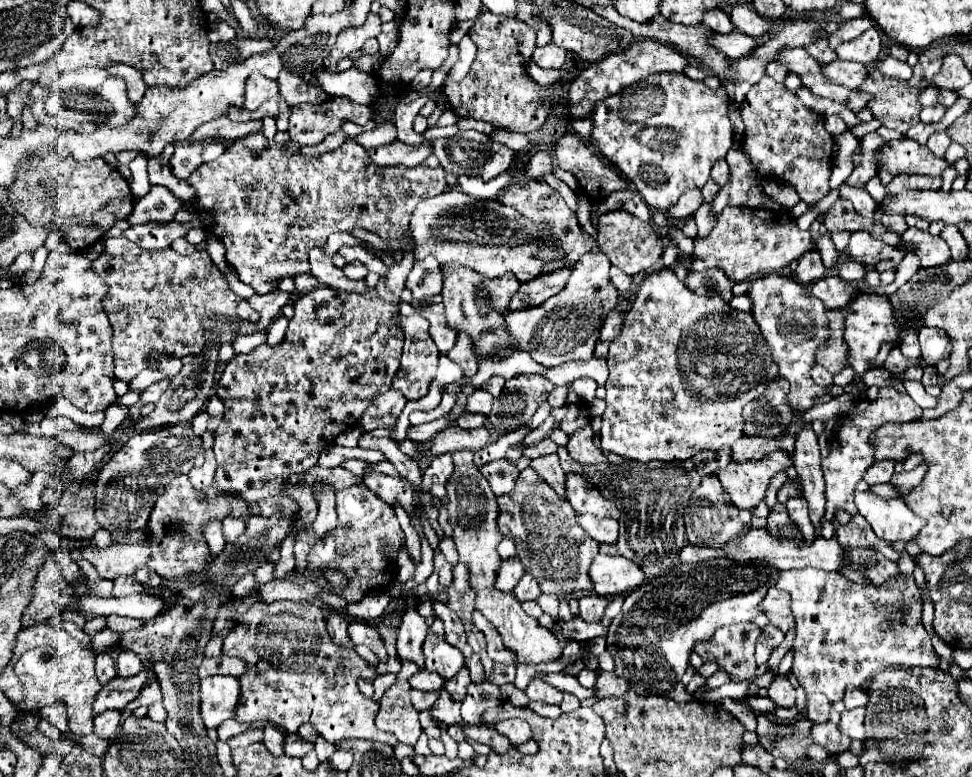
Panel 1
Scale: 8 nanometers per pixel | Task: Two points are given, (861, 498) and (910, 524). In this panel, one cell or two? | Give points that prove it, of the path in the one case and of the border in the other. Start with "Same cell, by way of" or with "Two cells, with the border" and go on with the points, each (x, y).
Same cell, by way of (886, 511)

